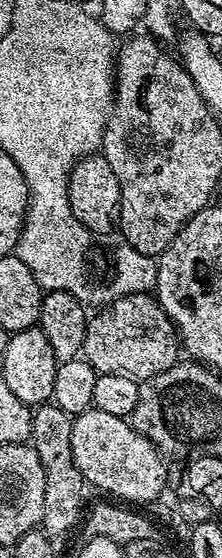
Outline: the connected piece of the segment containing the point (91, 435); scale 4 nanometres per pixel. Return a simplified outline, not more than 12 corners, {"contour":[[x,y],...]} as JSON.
{"contour":[[95,408],[71,423],[88,486],[123,503],[169,481],[163,456],[130,420]]}

